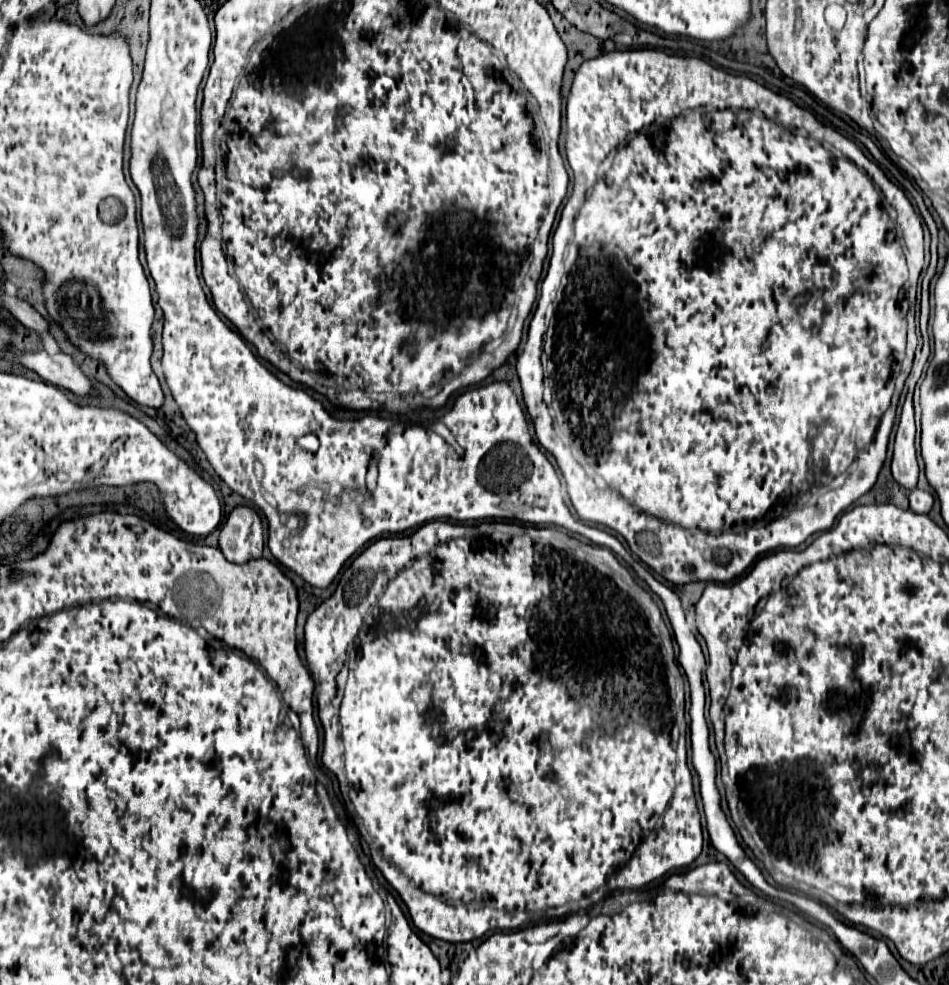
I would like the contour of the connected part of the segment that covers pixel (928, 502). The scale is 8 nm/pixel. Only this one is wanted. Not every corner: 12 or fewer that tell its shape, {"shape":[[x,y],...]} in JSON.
{"shape":[[915,488],[909,494],[911,510],[927,514],[933,506],[933,496]]}

